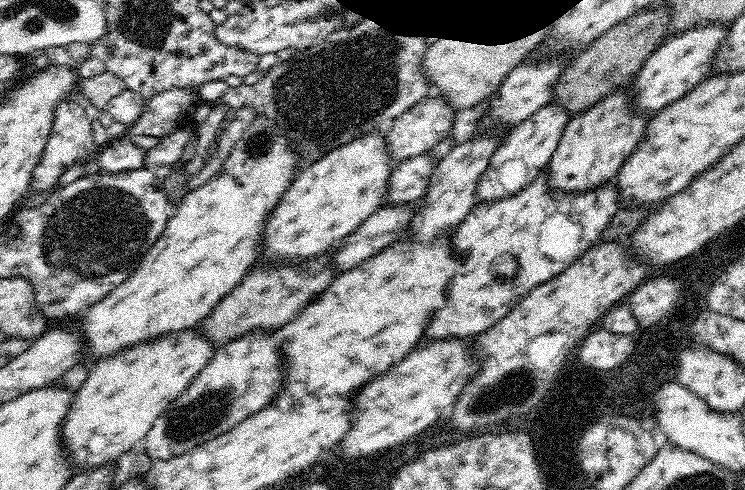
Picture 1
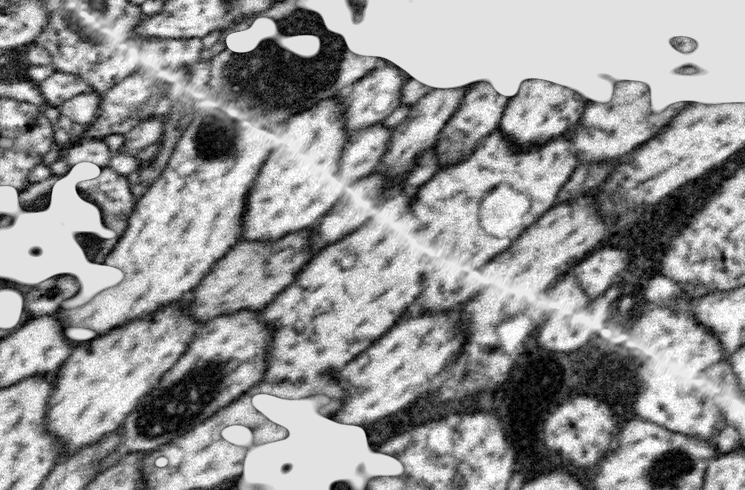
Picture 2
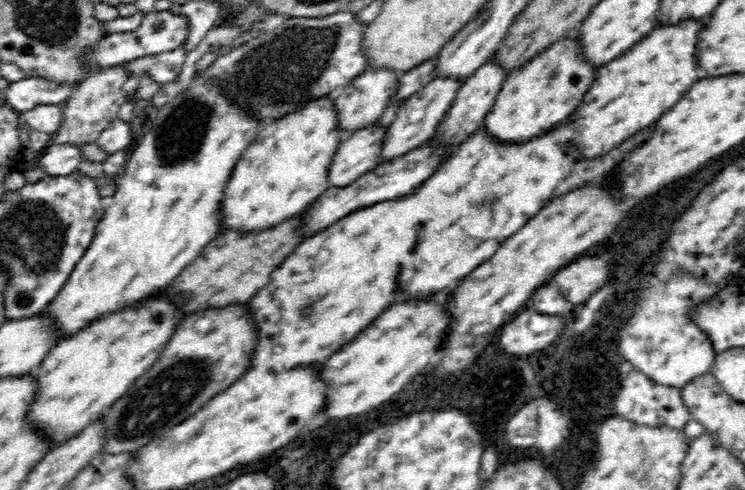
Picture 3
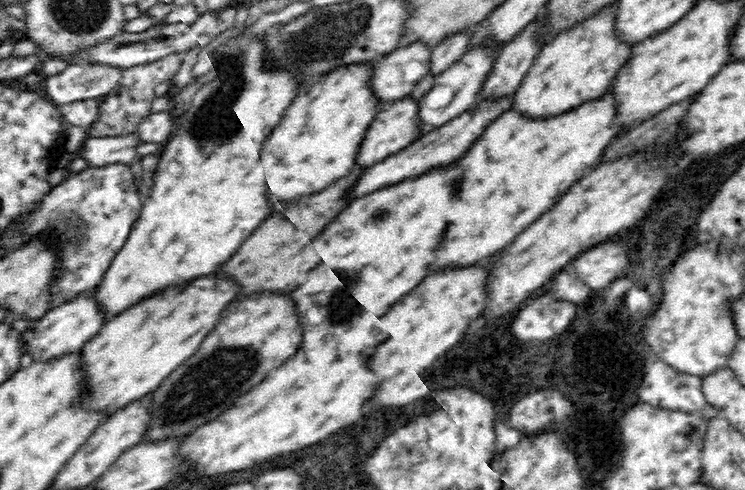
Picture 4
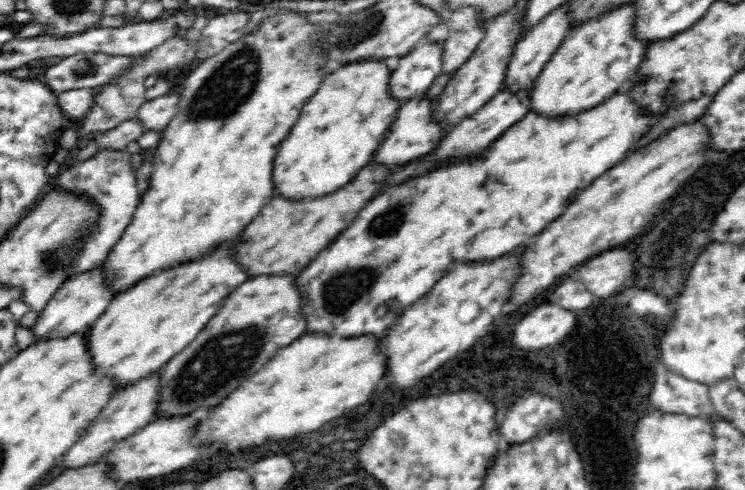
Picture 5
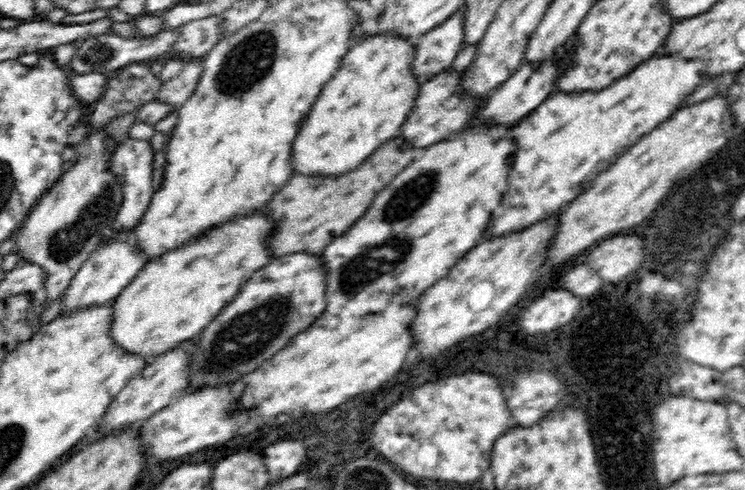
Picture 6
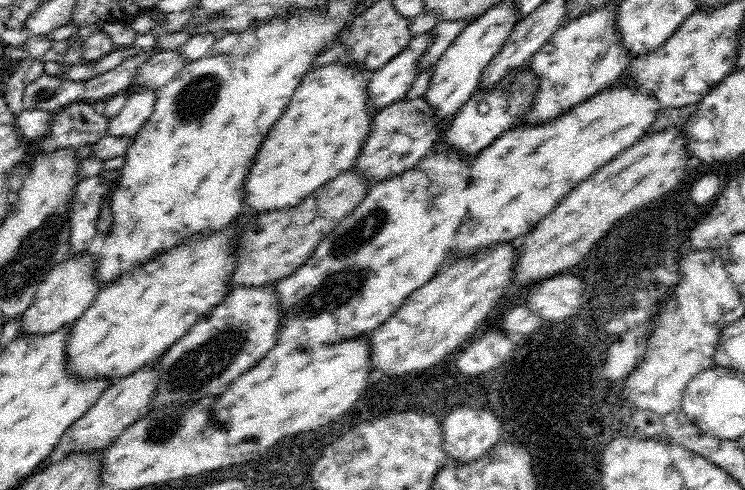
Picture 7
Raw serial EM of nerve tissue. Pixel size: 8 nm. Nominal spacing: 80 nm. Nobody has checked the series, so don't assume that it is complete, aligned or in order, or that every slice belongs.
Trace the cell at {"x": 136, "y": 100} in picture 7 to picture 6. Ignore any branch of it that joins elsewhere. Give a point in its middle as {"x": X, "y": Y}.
{"x": 178, "y": 91}

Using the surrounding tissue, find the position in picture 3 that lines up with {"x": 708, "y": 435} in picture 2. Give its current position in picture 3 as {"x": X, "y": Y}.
{"x": 677, "y": 433}

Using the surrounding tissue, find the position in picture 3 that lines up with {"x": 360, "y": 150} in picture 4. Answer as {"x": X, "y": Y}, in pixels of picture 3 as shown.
{"x": 338, "y": 167}

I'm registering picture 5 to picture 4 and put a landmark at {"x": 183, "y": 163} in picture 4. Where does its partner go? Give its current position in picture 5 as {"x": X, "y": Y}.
{"x": 177, "y": 154}

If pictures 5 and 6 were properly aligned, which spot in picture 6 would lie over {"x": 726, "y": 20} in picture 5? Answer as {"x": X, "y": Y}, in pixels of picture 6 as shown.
{"x": 738, "y": 6}

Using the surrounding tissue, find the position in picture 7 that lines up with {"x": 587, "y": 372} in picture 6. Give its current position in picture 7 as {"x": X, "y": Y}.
{"x": 529, "y": 414}

